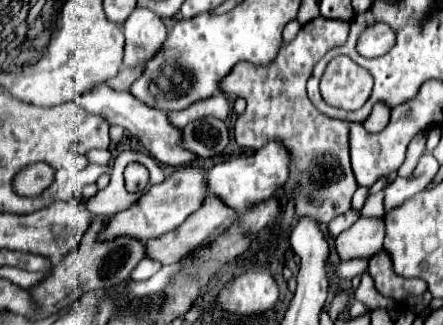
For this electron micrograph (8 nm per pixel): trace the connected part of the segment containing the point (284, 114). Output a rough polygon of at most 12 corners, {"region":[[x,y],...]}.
{"region":[[316,17],[274,63],[236,63],[238,145],[290,149],[286,197],[322,225],[358,189],[348,123],[306,95],[348,21]]}

